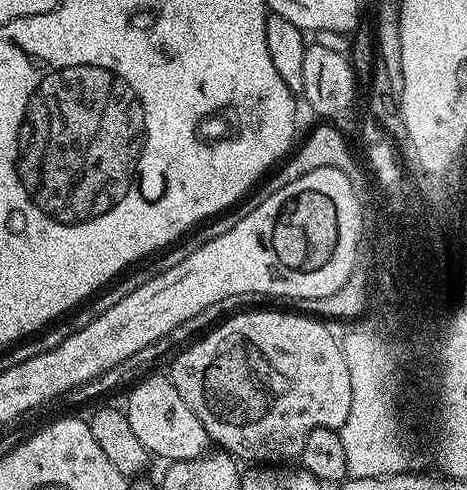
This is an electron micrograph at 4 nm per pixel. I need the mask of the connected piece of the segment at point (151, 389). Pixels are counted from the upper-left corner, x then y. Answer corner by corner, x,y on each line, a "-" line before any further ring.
148,374
138,380
128,390
127,405
125,412
128,417
130,428
135,436
141,441
141,445
152,456
160,455
171,463
196,459
198,455
206,455
209,451
209,440
205,433
205,425
197,421
197,413
185,405
181,393
177,393
175,386
171,384
166,374

